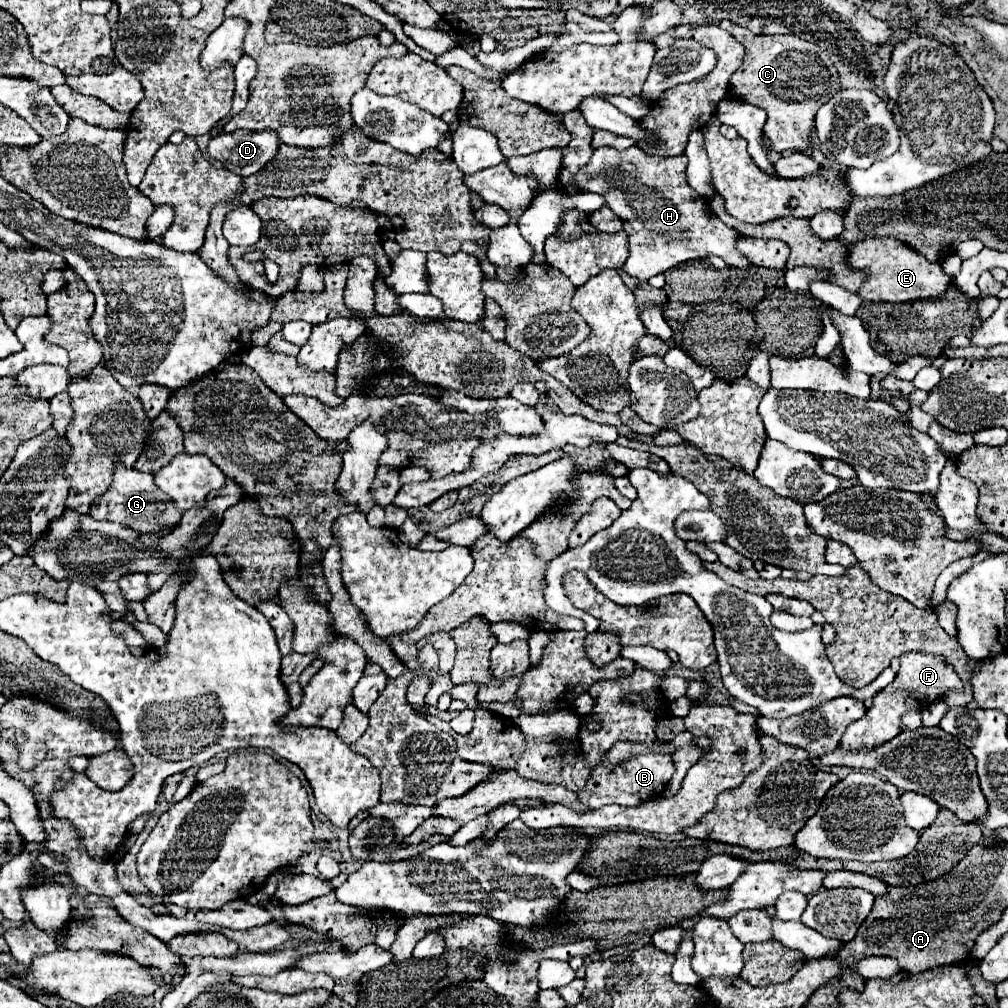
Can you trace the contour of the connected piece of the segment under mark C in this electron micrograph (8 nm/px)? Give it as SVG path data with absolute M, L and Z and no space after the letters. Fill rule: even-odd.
M722 20L718 26L728 30L746 48L742 66L730 78L730 92L736 100L744 98L746 102L766 110L768 120L764 126L764 136L770 142L770 148L778 152L812 150L816 112L840 90L838 72L826 50L794 34L756 36L746 28L732 24L730 20Z

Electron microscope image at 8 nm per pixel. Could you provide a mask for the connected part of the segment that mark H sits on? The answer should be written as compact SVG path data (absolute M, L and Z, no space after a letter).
M638 146L616 150L598 148L586 168L576 174L576 186L582 192L598 192L606 198L606 206L616 212L628 232L628 260L624 270L638 278L662 274L678 264L690 260L702 260L706 256L720 256L728 266L748 268L752 266L740 250L736 250L736 230L724 226L716 214L712 214L704 196L690 188L686 180L688 158L656 158L644 154Z

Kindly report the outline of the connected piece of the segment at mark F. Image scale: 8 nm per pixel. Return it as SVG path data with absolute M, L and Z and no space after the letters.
M908 652L900 656L900 678L896 678L892 684L888 684L882 692L874 696L872 706L866 710L866 714L852 722L848 730L842 736L844 748L860 748L860 746L878 746L882 742L892 740L900 734L900 716L908 712L910 708L926 708L928 704L940 700L948 690L962 690L962 680L958 674L940 658L920 652Z

